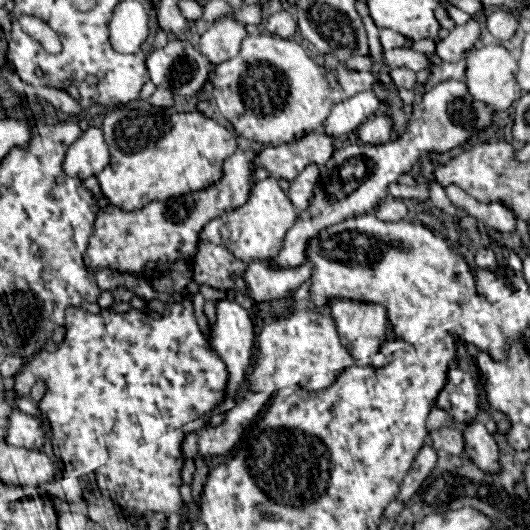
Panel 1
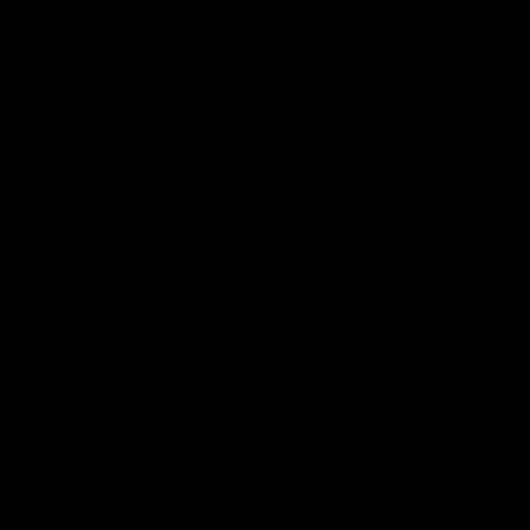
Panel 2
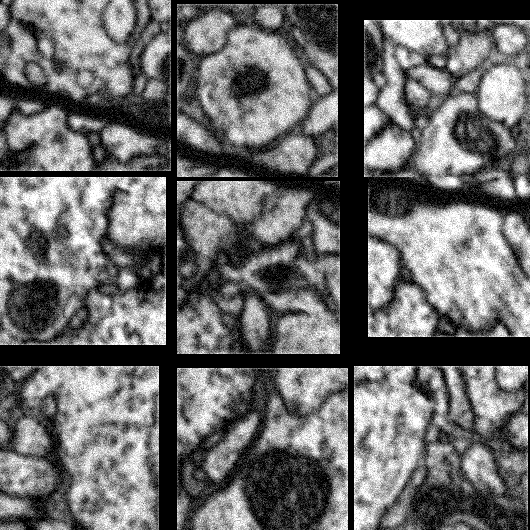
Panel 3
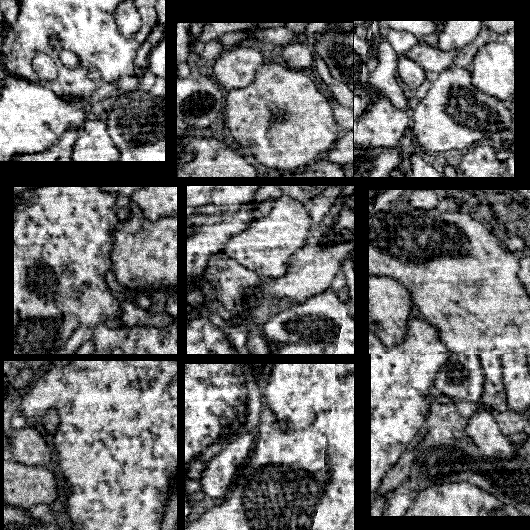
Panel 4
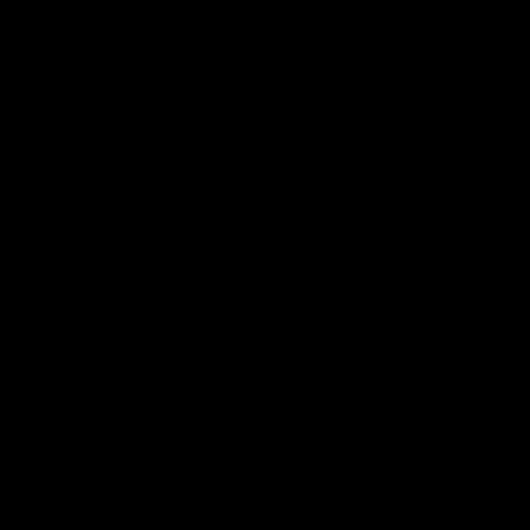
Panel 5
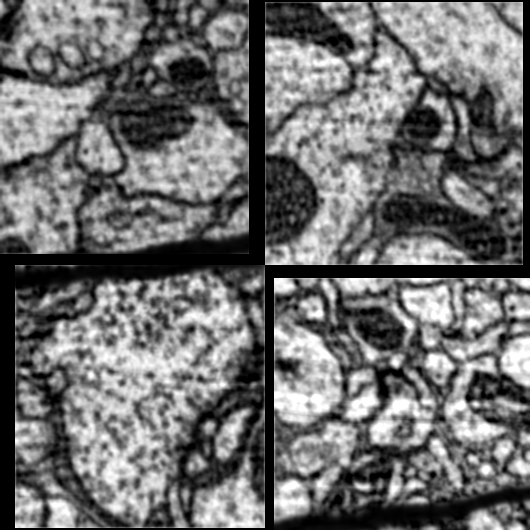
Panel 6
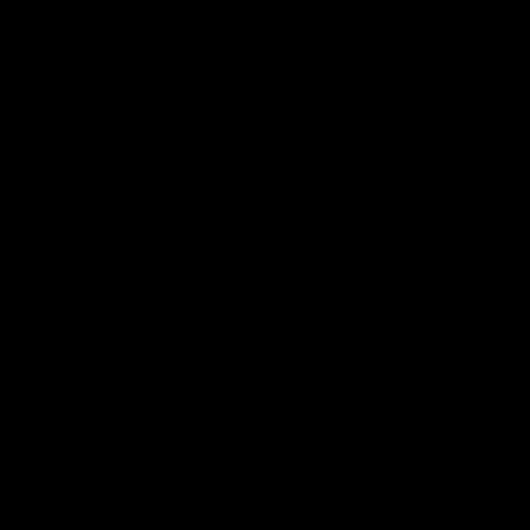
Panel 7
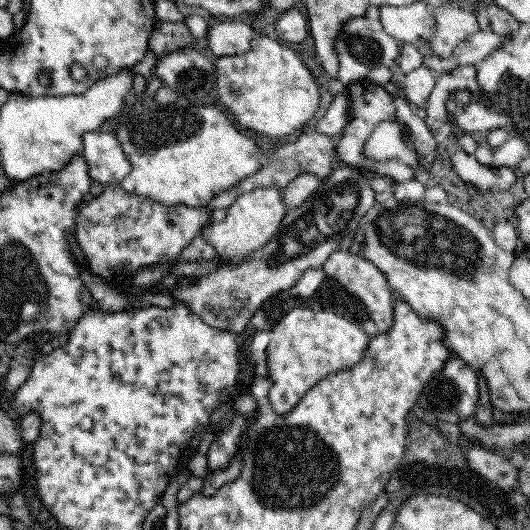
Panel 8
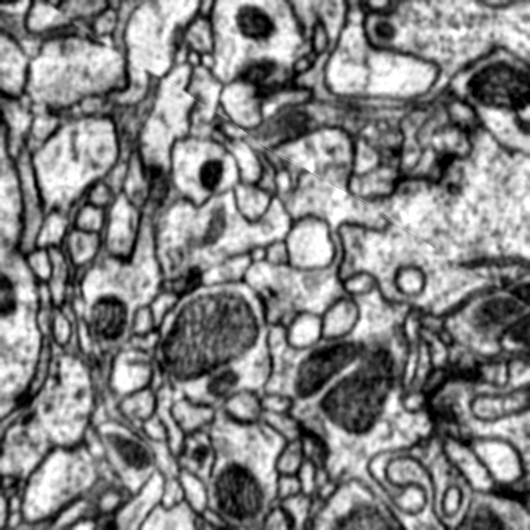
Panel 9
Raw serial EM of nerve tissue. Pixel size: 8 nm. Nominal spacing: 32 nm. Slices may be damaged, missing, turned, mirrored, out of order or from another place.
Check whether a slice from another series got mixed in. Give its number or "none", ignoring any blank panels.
9

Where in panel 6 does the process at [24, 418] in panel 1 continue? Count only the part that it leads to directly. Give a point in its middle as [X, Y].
[32, 400]

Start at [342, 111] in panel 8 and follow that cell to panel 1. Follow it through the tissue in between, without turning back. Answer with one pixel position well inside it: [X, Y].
[345, 117]

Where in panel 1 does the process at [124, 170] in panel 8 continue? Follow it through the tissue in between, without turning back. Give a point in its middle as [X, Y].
[89, 156]

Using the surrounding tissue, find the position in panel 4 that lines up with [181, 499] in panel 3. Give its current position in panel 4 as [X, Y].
[171, 508]

